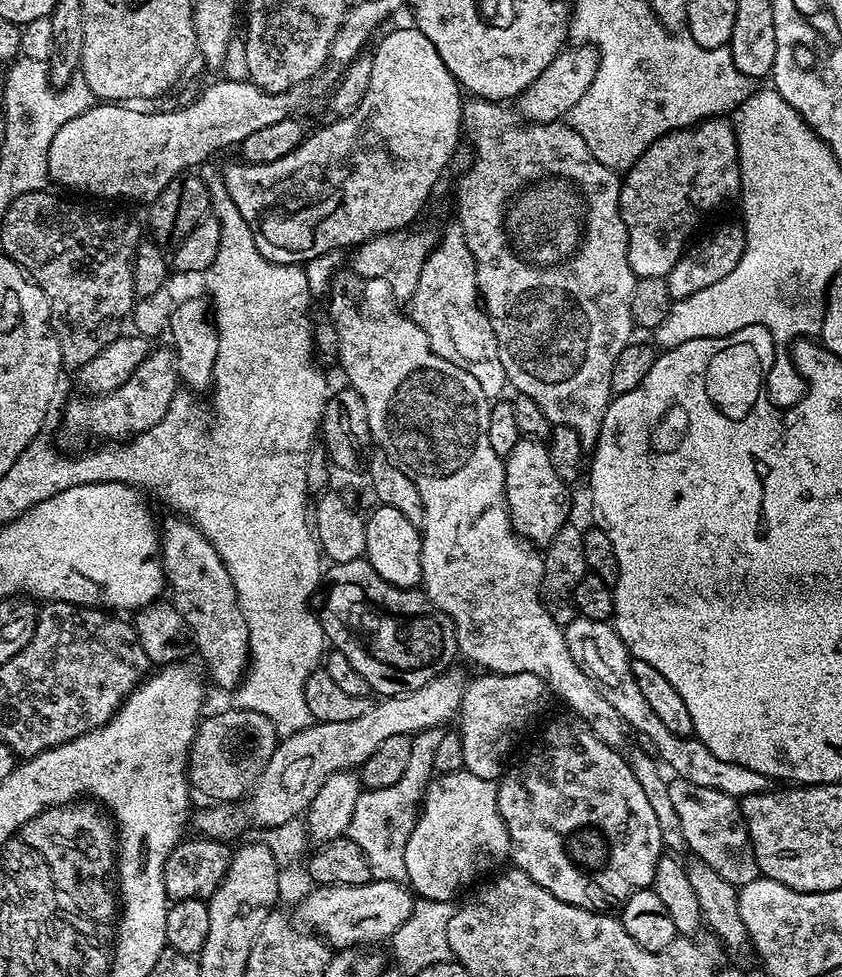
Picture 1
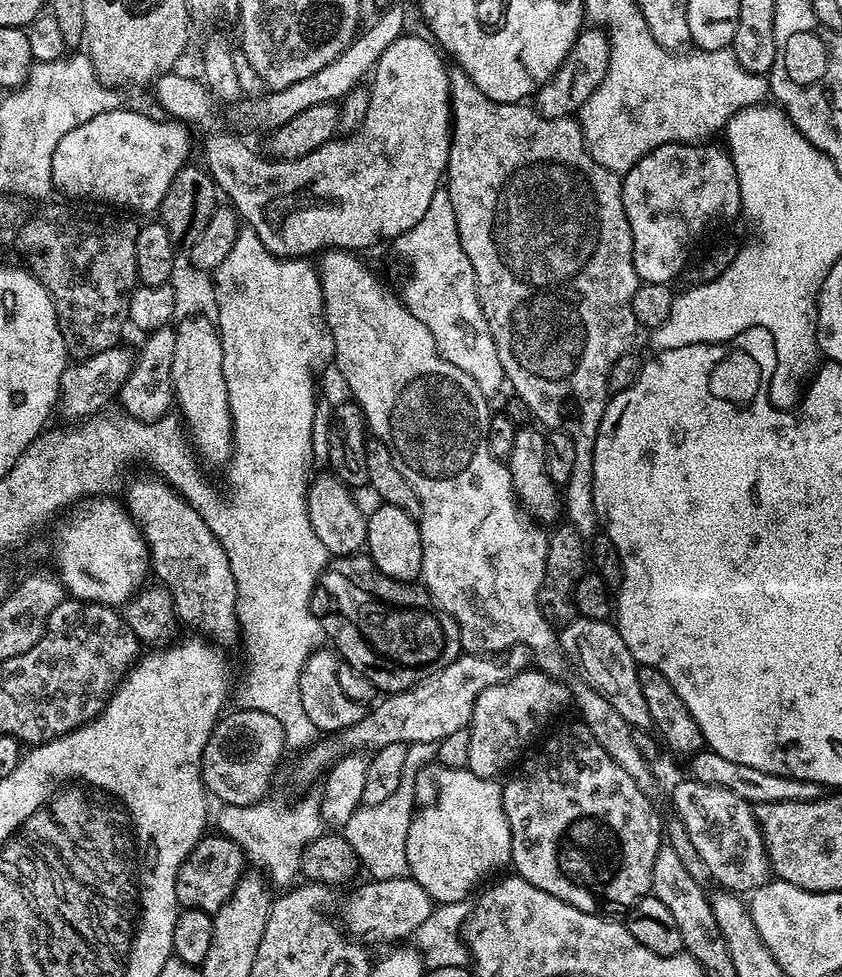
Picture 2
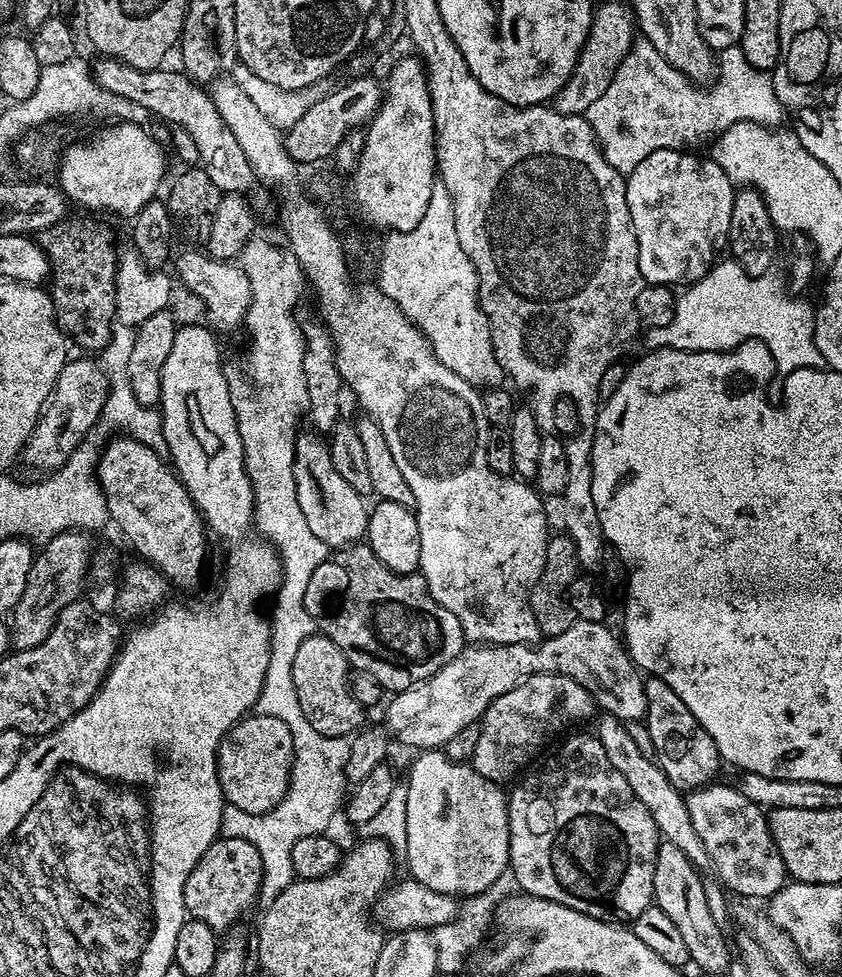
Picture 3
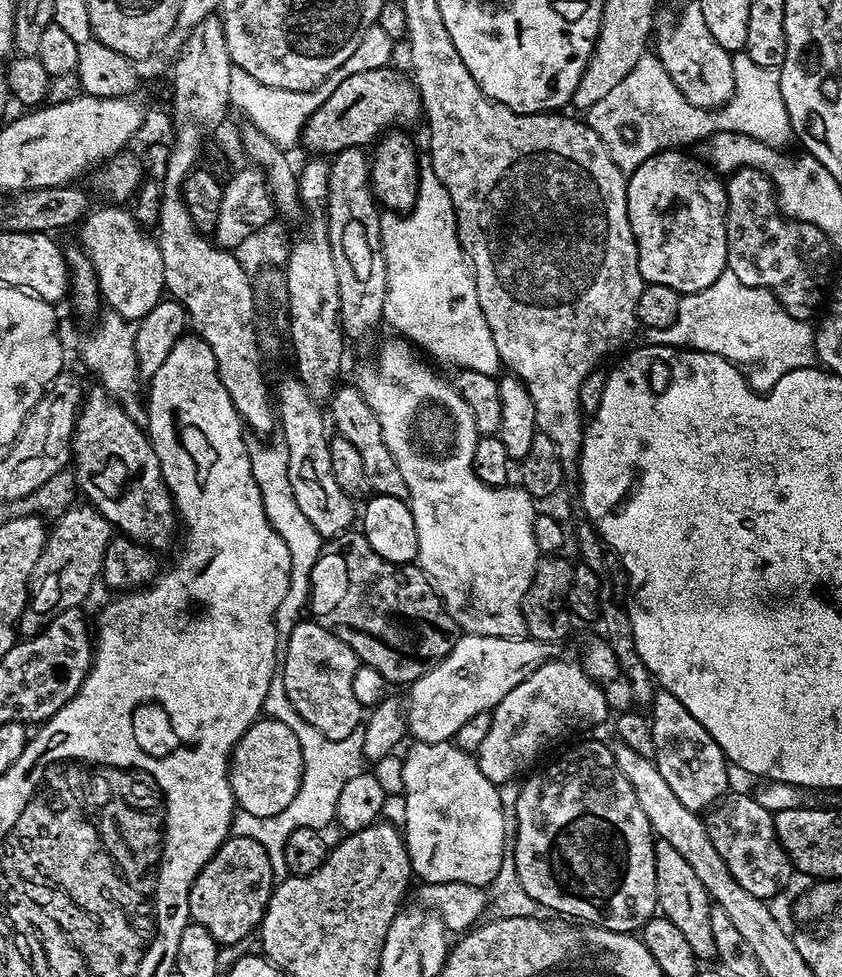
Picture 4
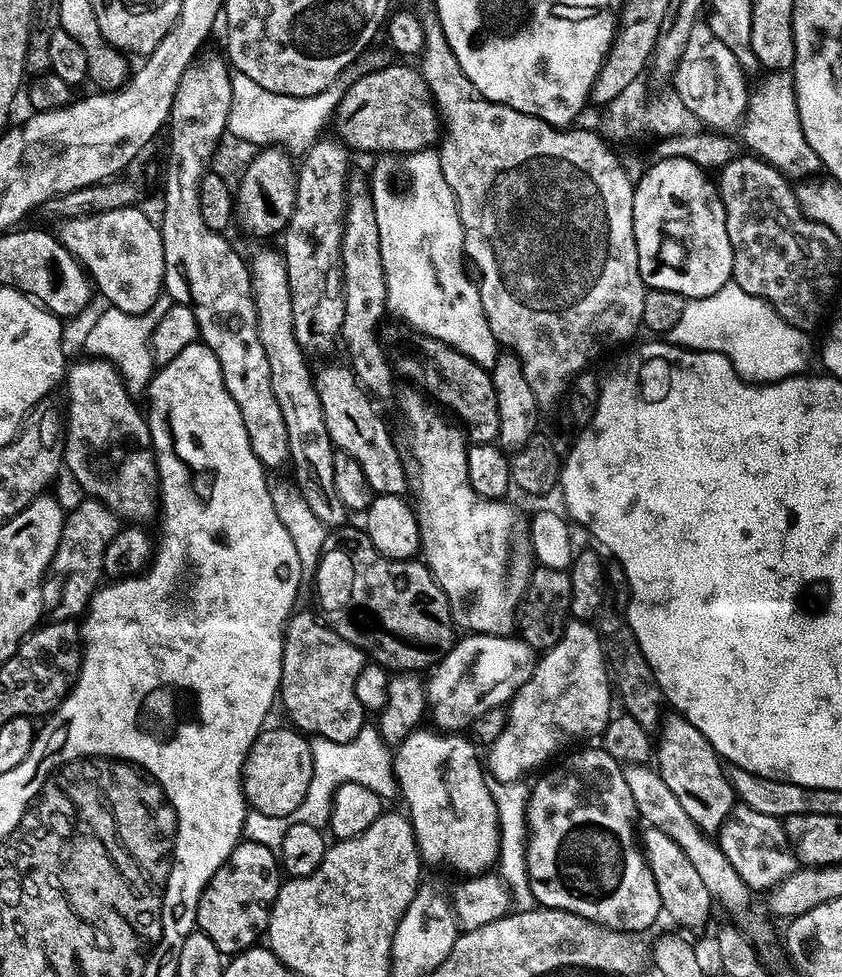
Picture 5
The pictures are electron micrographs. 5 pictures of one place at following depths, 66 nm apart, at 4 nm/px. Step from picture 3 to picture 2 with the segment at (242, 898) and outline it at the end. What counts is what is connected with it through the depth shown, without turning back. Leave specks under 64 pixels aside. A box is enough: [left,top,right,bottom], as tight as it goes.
[176,834,246,914]

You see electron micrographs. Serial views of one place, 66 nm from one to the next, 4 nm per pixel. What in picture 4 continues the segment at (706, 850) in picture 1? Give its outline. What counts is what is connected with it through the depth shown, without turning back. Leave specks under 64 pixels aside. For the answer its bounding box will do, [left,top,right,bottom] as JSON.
[704,795,794,901]

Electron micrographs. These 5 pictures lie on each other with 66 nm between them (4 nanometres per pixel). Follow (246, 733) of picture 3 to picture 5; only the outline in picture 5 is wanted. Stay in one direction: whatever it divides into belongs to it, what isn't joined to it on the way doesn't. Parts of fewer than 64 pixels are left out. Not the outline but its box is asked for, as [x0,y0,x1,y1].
[244,727,312,816]

